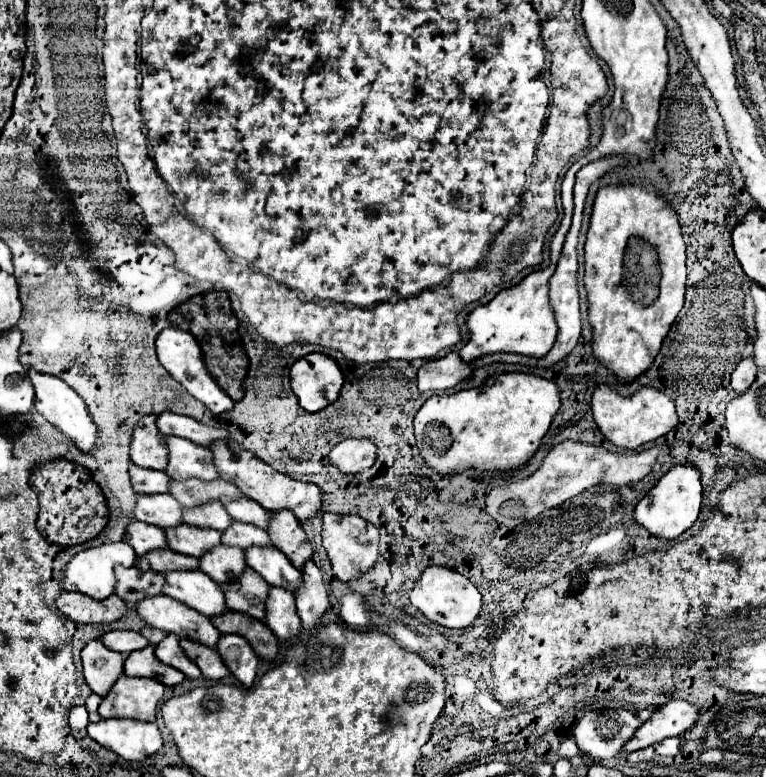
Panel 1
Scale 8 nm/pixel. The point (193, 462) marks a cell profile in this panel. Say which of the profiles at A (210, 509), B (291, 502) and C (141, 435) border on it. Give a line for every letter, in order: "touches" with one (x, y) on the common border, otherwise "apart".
A: apart
B: touches (213, 462)
C: touches (166, 451)

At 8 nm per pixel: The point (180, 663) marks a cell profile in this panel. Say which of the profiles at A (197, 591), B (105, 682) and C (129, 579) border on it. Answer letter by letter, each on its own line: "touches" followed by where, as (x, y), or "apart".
A: apart
B: apart
C: apart

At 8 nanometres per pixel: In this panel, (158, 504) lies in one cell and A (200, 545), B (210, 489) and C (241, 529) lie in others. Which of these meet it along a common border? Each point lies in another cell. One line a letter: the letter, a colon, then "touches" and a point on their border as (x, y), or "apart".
A: touches (173, 525)
B: touches (175, 499)
C: apart

